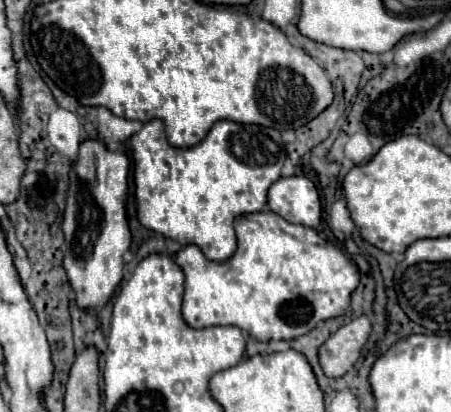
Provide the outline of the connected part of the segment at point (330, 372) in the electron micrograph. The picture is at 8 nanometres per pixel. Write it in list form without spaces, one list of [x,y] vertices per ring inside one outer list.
[[[361,315],[341,327],[319,349],[319,363],[327,377],[345,375],[361,357],[361,351],[371,335],[371,319]]]

